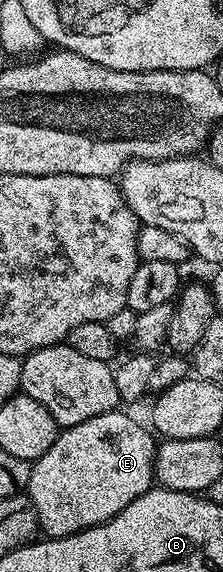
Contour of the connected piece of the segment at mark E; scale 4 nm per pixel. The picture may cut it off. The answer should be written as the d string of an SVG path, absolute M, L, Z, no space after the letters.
M119 412L66 426L53 447L33 462L25 493L33 503L40 530L47 537L68 537L105 523L152 489L156 438L146 424Z

